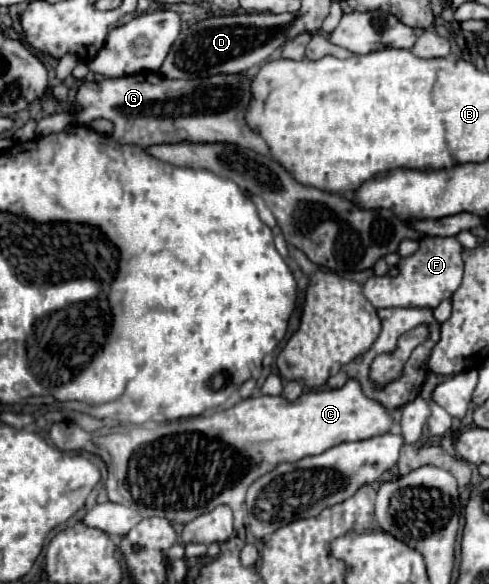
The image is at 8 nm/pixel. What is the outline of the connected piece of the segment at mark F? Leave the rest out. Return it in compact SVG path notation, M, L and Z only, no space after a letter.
M423 236L419 240L419 250L407 258L401 258L397 264L397 276L371 276L363 294L375 308L437 308L445 298L451 298L453 292L461 286L463 278L463 260L461 260L461 242L457 238L431 238Z

